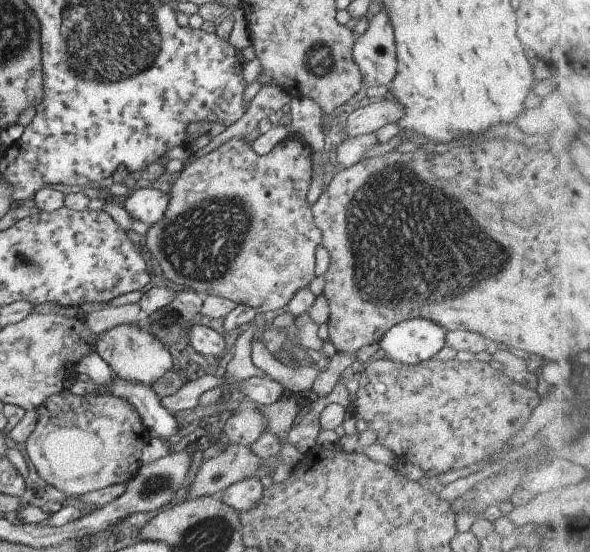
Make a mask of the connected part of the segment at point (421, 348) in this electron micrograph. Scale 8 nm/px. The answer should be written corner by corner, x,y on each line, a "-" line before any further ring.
411,318
387,329
377,344
392,361
414,365
432,358
442,349
446,332
433,321

